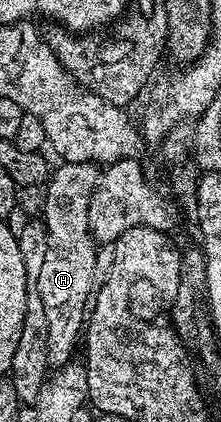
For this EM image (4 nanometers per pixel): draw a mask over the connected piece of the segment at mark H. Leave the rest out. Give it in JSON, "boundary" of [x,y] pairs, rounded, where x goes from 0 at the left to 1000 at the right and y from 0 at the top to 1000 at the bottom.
{"boundary":[[[271,384],[262,393],[204,436],[213,464],[195,472],[186,517],[213,536],[213,588],[167,656],[186,723],[204,723],[204,751],[222,758],[222,863],[249,874],[326,858],[335,841],[321,839],[353,813],[362,820],[421,709],[412,678],[434,652],[439,578],[412,559],[403,481],[457,422],[452,398],[425,386]]]}

